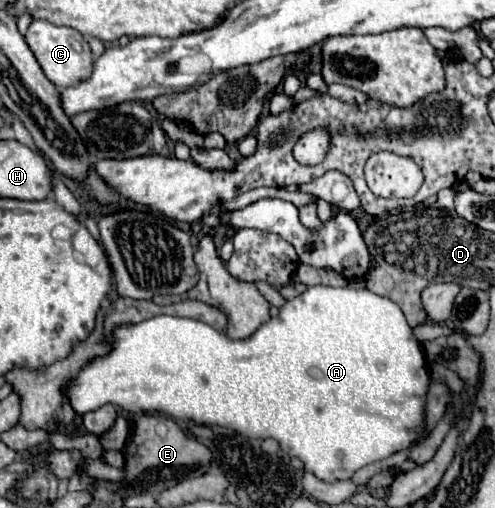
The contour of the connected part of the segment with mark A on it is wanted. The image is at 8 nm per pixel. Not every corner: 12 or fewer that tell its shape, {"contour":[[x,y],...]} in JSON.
{"contour":[[310,286],[252,336],[114,330],[66,388],[274,438],[324,482],[412,446],[402,310]]}

